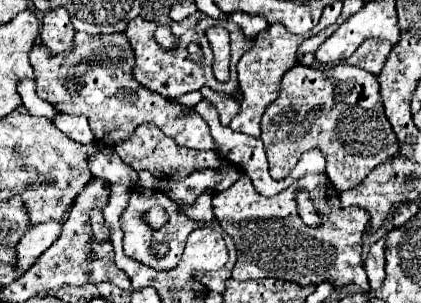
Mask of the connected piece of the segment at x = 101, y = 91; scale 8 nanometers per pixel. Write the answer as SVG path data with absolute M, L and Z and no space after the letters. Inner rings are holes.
M76 33L74 47L54 57L50 49L44 47L44 43L36 43L30 51L30 63L36 69L36 93L60 113L88 117L98 145L114 147L128 139L138 125L154 123L164 131L164 135L172 137L182 147L214 149L208 125L194 109L188 109L144 89L132 77L134 53L128 45L126 35Z

